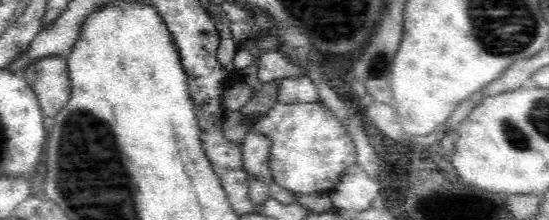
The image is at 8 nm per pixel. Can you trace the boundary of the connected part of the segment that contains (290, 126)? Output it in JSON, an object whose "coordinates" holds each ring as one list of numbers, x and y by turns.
{"coordinates":[[320,100,306,104,282,104,281,102,276,102,267,114,259,118,254,124,249,124,249,131,256,131,256,133,270,138,269,165,273,180,277,185,294,195,332,190,333,186,340,180,344,170,357,162,356,147,350,132,345,129,345,126]]}

